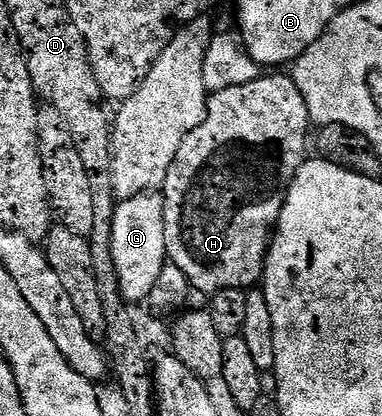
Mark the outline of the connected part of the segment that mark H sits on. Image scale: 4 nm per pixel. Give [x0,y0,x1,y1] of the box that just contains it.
[161,75,313,295]

